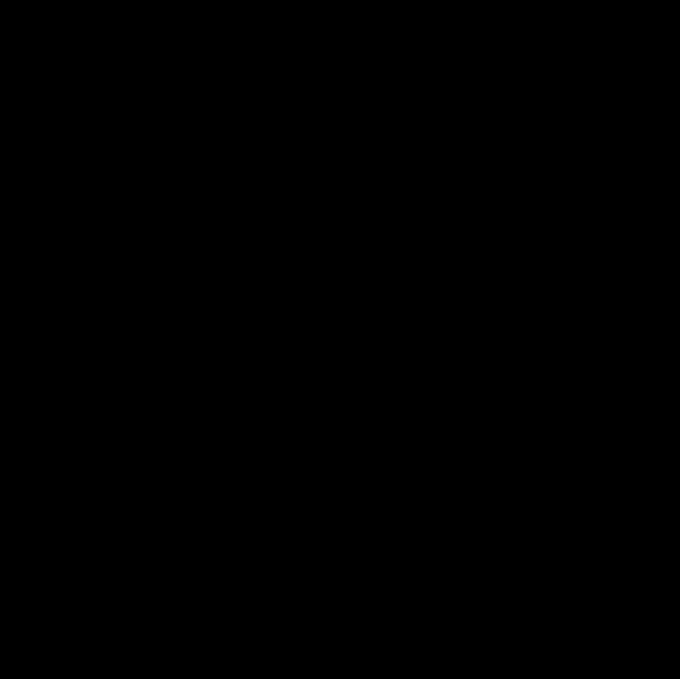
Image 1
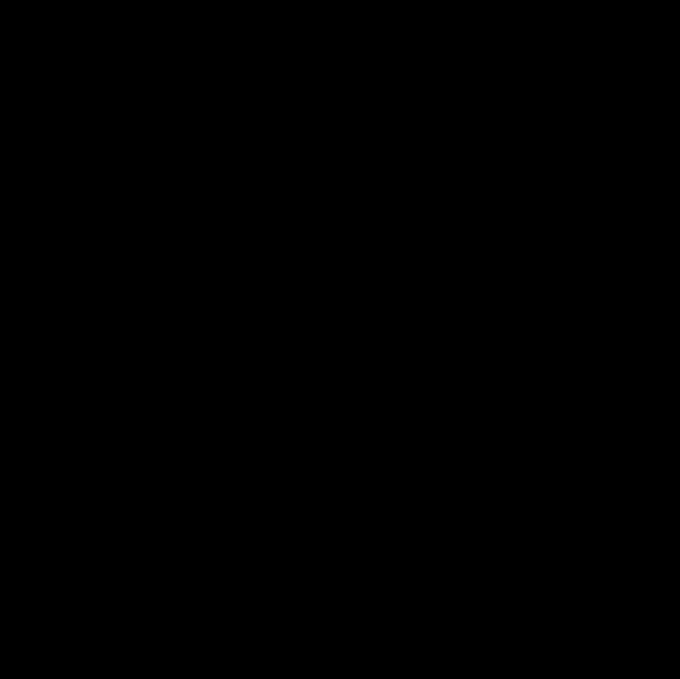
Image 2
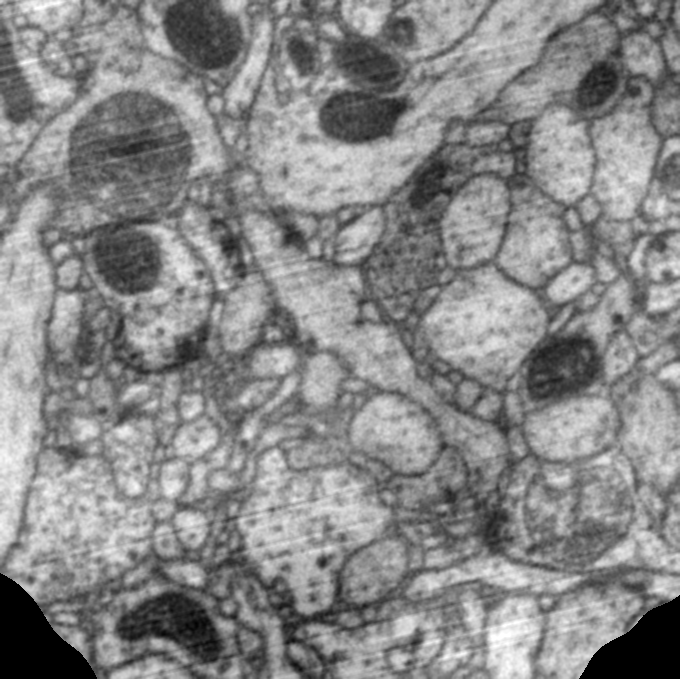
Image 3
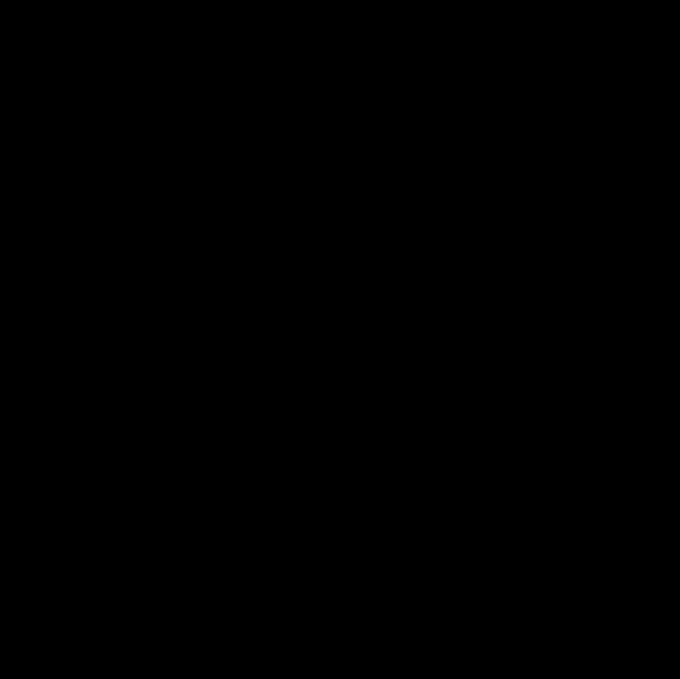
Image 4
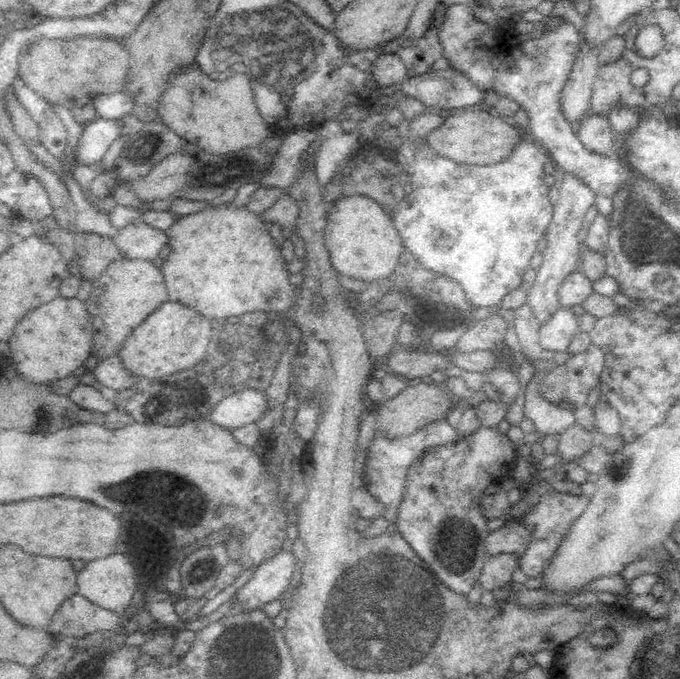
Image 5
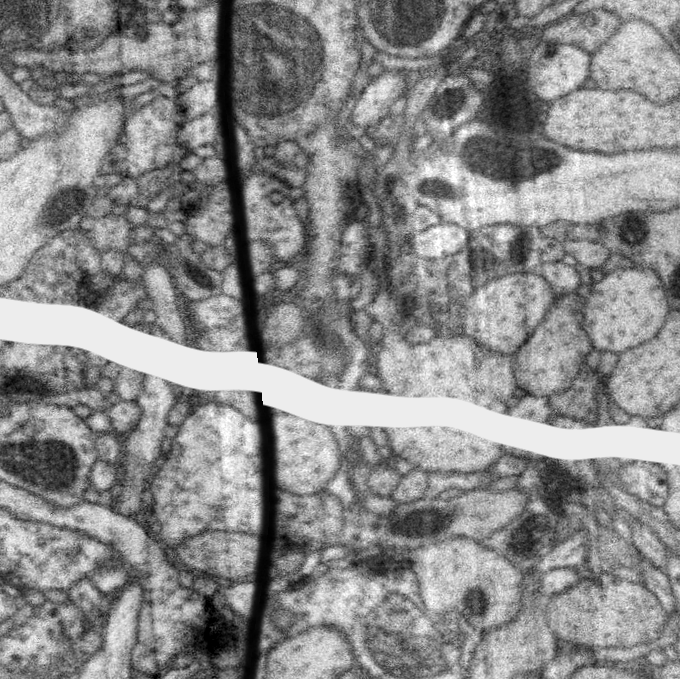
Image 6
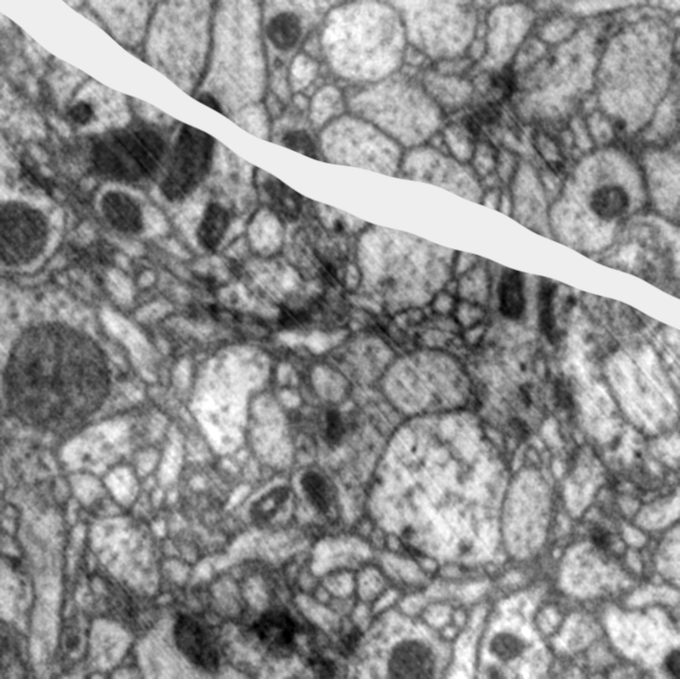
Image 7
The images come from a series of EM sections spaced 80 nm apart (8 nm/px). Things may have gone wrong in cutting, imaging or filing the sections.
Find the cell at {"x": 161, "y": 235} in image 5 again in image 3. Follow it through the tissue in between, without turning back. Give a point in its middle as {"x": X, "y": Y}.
{"x": 576, "y": 278}

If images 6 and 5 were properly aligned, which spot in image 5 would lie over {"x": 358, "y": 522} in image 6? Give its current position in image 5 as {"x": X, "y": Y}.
{"x": 311, "y": 168}

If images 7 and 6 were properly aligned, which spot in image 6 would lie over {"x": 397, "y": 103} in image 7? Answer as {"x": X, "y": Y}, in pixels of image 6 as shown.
{"x": 558, "y": 348}

